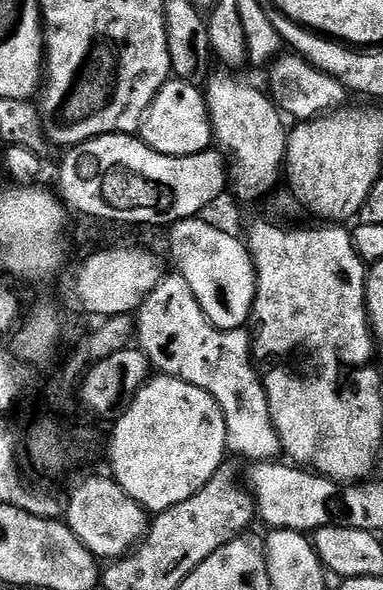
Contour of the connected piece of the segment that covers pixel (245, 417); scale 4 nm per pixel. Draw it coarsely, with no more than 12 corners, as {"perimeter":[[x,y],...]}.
{"perimeter":[[163,275],[136,312],[161,374],[206,390],[228,452],[282,452],[247,329],[220,331],[186,278]]}

